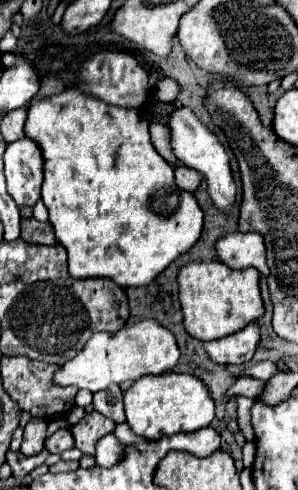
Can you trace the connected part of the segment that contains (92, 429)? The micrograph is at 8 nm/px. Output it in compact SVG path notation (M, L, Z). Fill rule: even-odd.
M92 411L92 413L86 413L80 423L76 423L70 431L74 435L74 441L76 441L76 447L82 451L82 453L88 453L92 455L94 453L94 445L100 437L112 433L116 427L116 423L112 419L106 419L104 415Z

